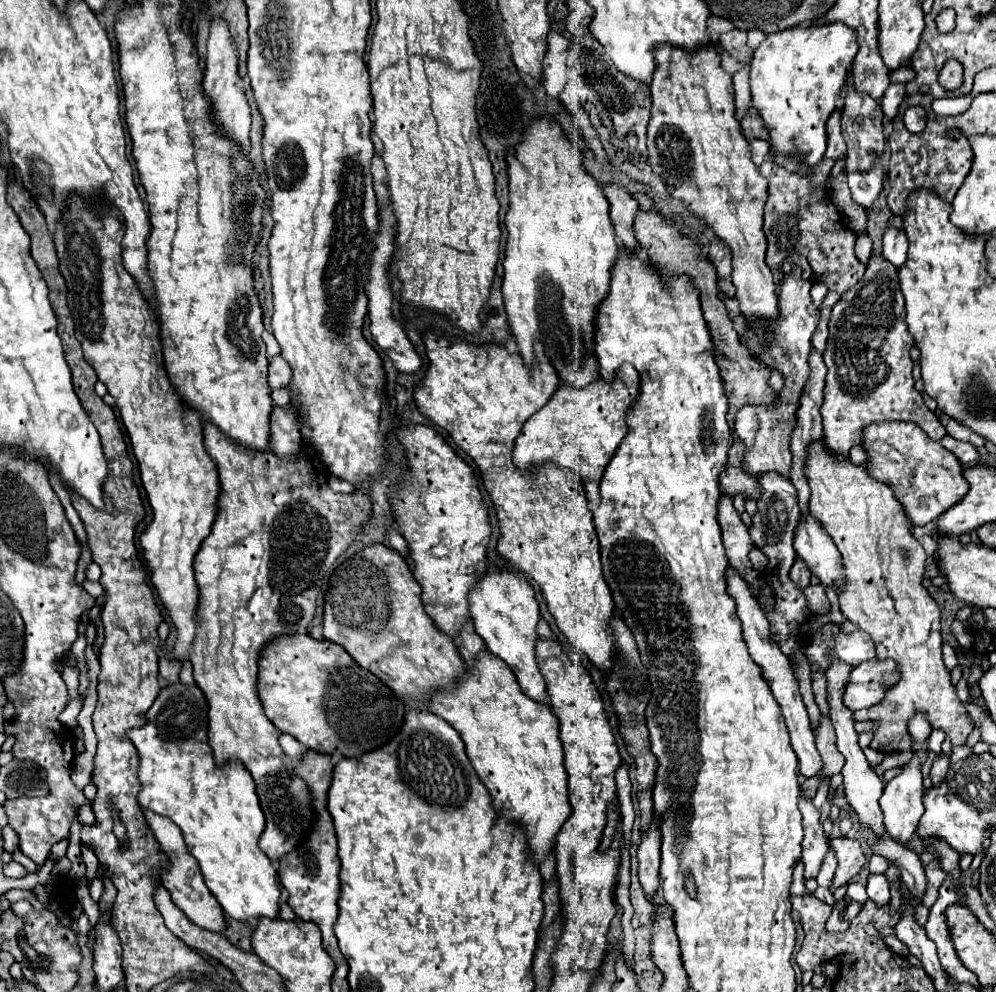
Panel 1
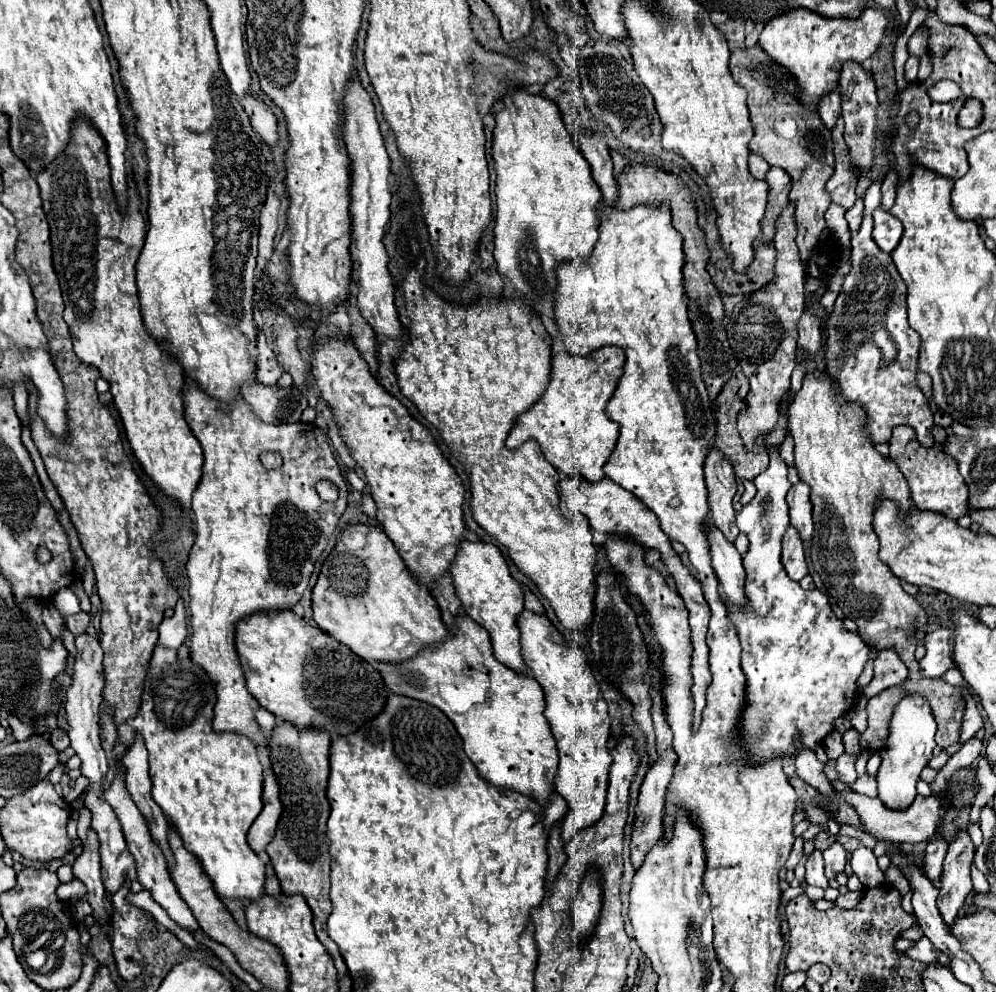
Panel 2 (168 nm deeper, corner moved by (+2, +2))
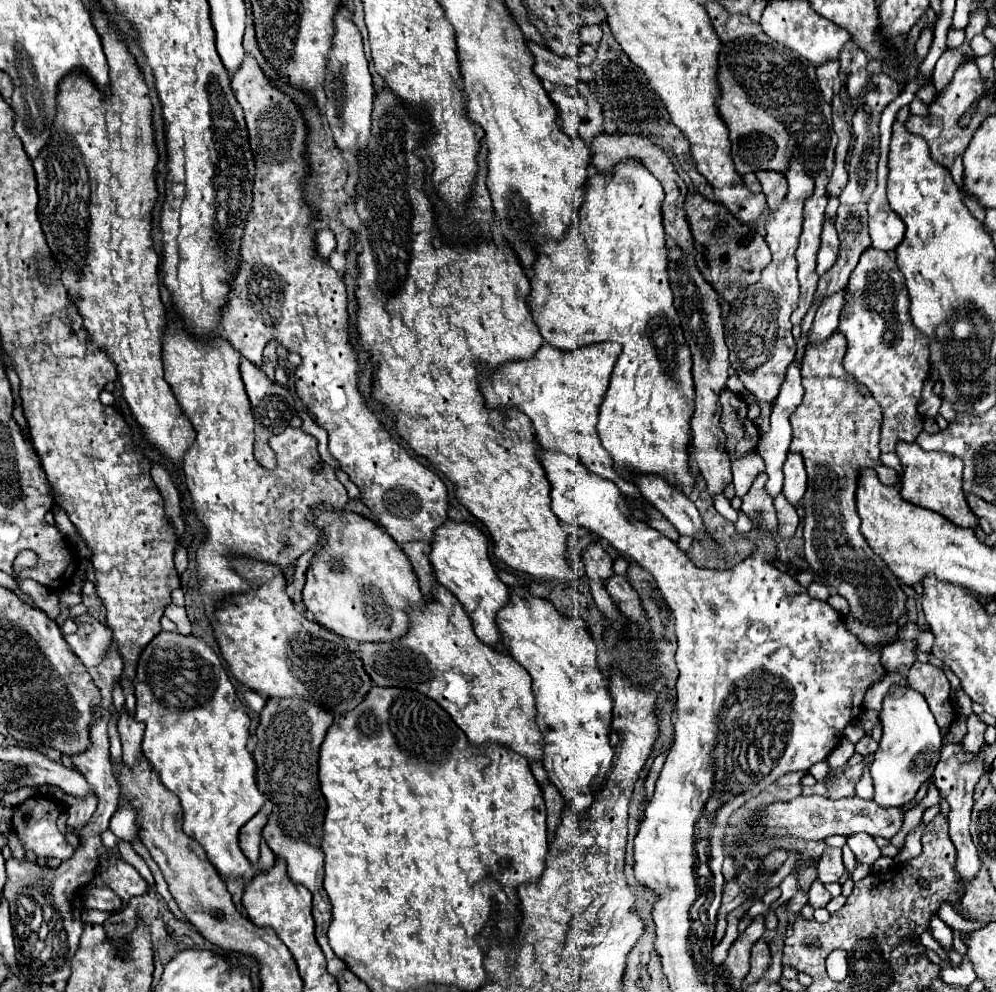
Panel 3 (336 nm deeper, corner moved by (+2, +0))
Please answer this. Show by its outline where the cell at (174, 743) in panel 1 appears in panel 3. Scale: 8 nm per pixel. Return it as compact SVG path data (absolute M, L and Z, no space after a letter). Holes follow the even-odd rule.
M160 631L140 653L136 679L134 719L146 725L142 753L160 773L162 783L178 795L184 809L184 833L196 839L222 877L252 879L256 871L238 847L238 831L264 805L264 795L254 781L254 761L246 749L250 719L218 655L198 637Z

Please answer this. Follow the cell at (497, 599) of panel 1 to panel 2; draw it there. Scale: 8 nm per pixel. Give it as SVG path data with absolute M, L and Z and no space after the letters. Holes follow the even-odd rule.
M462 541L460 551L450 567L450 575L466 615L490 633L494 657L512 671L520 673L520 667L526 667L522 659L518 629L518 617L524 611L524 591L520 583L510 575L508 563L502 557L500 549L492 543Z

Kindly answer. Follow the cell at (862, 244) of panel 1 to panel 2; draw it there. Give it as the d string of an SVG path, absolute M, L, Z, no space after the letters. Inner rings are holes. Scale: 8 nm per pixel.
M858 199L858 201L854 203L854 207L846 211L846 221L848 221L852 233L858 233L858 229L860 229L860 223L862 223L862 209L864 209L862 199Z

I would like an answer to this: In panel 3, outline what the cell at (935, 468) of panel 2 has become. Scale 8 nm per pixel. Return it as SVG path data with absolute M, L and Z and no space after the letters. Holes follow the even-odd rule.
M898 443L896 453L904 467L902 489L900 489L900 497L904 501L936 511L958 527L968 527L968 529L978 527L978 517L968 509L966 495L962 491L962 461L960 459L940 451L924 451L916 443Z

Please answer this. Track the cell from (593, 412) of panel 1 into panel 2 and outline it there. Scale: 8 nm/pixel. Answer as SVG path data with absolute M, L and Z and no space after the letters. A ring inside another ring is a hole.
M602 347L590 357L570 353L554 355L548 389L530 411L516 419L506 447L514 449L528 439L536 439L544 457L564 475L572 475L574 471L574 475L584 477L588 483L600 481L604 477L602 467L618 439L618 425L606 415L606 405L618 387L624 363L626 355L620 347Z

